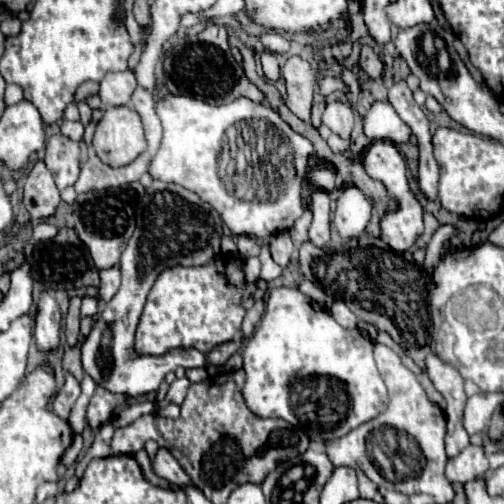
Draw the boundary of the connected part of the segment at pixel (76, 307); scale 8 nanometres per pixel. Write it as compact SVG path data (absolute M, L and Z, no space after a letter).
M74 296L70 300L70 310L66 314L66 326L64 326L64 332L66 332L66 340L70 346L76 346L78 338L80 338L80 298Z

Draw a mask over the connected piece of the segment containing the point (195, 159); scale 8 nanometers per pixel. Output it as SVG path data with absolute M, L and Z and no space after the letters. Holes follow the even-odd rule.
M166 96L164 100L156 102L156 114L162 120L164 136L158 154L150 164L150 176L162 182L180 184L196 192L202 200L208 200L208 204L220 212L232 234L268 238L272 234L290 230L292 224L302 216L304 204L300 194L308 158L312 154L312 144L294 132L270 106L256 104L248 98L234 100L226 106L210 106L190 96ZM228 128L240 128L240 162L234 156L238 150L236 136L232 136L232 130Z

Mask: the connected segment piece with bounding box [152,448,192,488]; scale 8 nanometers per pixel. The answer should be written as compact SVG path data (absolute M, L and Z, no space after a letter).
M160 448L158 454L156 454L156 458L154 458L154 462L152 462L152 466L154 466L154 472L160 478L168 480L170 484L174 484L178 488L192 486L192 480L188 478L188 474L182 470L182 466L176 462L176 458L168 450Z

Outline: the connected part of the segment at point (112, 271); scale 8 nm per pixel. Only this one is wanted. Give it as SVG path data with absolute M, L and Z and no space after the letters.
M112 266L106 270L100 270L100 282L102 282L100 284L100 298L108 302L120 288L120 268Z

